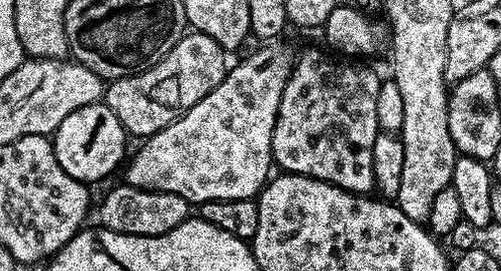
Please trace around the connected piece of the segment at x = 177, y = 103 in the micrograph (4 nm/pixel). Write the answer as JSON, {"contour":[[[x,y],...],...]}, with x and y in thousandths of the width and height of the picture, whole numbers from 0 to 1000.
{"contour":[[[389,114],[369,118],[367,137],[355,144],[355,159],[347,159],[343,185],[315,232],[307,232],[307,247],[299,247],[287,269],[218,295],[204,362],[206,384],[216,387],[220,410],[228,410],[228,424],[236,424],[236,454],[244,454],[244,469],[257,498],[265,509],[293,513],[323,483],[323,469],[353,446],[371,406],[387,395],[387,380],[419,351],[419,336],[427,336],[427,321],[435,321],[435,306],[447,299],[447,280],[455,273],[459,251],[459,225],[447,210],[453,210],[451,185],[435,159],[427,159],[419,129],[403,129]]]}

